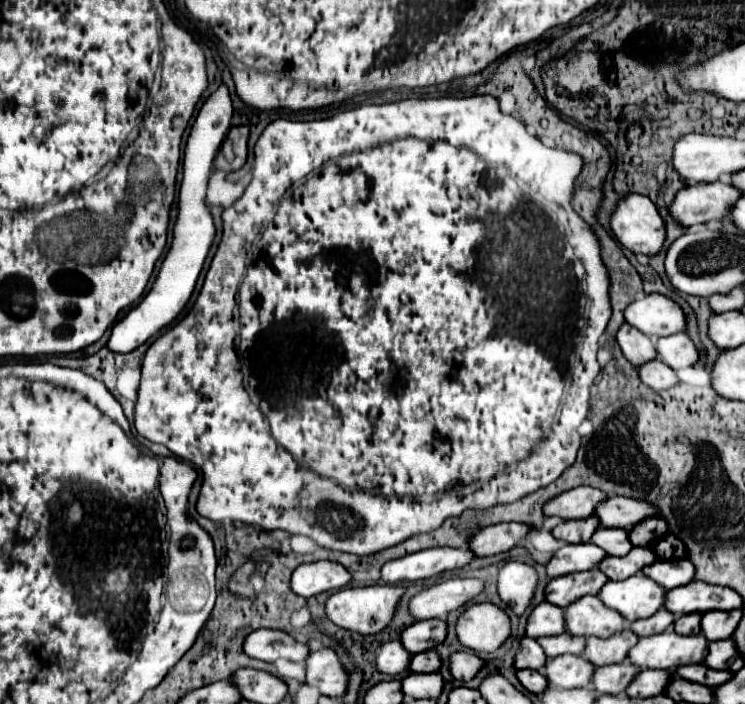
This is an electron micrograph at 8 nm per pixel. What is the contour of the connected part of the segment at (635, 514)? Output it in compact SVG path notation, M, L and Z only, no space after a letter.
M612 496L596 512L596 516L604 526L620 526L626 530L636 526L636 522L642 522L644 518L650 518L656 514L658 514L656 504L628 498L628 496Z

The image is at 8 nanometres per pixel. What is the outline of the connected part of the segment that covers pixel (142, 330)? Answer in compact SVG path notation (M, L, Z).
M220 84L220 88L204 100L204 104L190 128L190 134L188 134L188 142L184 148L184 172L182 172L182 182L180 182L180 192L178 192L178 216L176 216L176 224L174 224L174 236L172 236L170 250L160 266L160 272L158 272L150 292L122 320L118 320L114 324L110 340L108 340L108 348L112 352L136 350L152 334L156 334L160 328L168 326L182 312L186 302L190 300L192 290L198 280L198 274L204 266L204 260L208 256L208 250L210 250L214 234L216 234L212 214L206 206L206 186L208 186L208 178L212 174L212 162L216 158L216 150L220 148L220 144L224 142L224 138L230 130L230 118L232 118L230 94L228 94L228 88L224 84Z

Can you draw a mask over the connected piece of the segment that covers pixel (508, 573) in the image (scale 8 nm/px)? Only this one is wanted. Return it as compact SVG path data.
M508 562L498 576L498 594L518 616L522 616L534 598L536 584L538 572L534 566L524 562Z

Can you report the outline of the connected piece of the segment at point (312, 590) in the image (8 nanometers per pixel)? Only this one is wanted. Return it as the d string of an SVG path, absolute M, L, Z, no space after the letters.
M330 560L300 564L292 574L292 590L304 598L328 590L340 590L350 582L352 582L352 574L342 564Z

